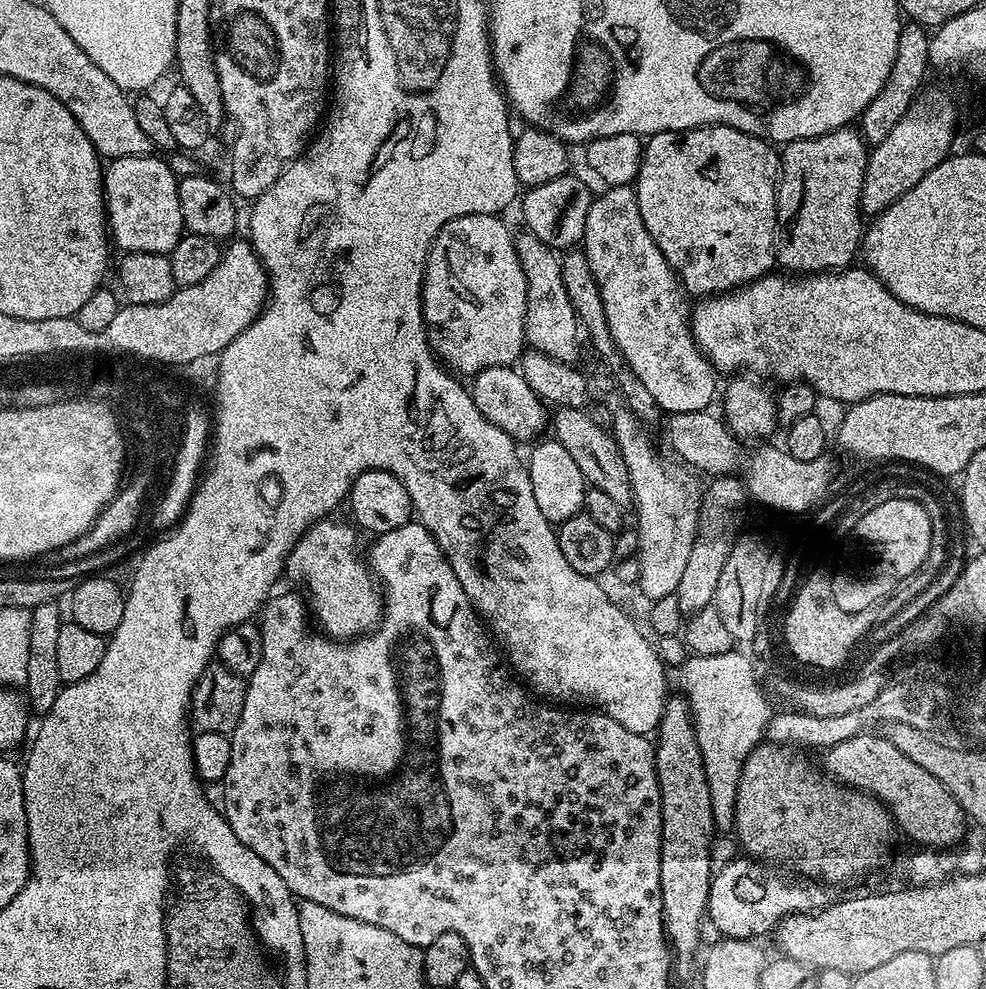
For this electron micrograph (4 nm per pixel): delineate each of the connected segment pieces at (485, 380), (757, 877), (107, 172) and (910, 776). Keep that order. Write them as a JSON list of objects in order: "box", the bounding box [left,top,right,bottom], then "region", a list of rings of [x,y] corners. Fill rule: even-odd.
[{"box":[470,364,550,442],"region":[[[503,364],[483,368],[471,377],[470,391],[474,406],[482,410],[482,418],[494,422],[494,426],[517,442],[535,441],[543,433],[540,431],[549,427],[550,412],[545,401],[540,399],[537,392],[530,390],[530,382],[526,382],[526,378],[515,367]]]},{"box":[707,856,829,939],"region":[[[748,856],[730,861],[712,877],[708,895],[707,915],[709,921],[727,939],[755,939],[766,932],[771,933],[777,922],[794,913],[819,912],[828,907],[829,889],[815,879],[790,880],[778,873],[775,867]]]},{"box":[102,154,186,256],"region":[[[156,154],[142,158],[118,158],[103,169],[102,183],[106,223],[111,239],[115,247],[116,244],[120,247],[121,253],[145,252],[168,256],[178,246],[186,229],[182,206],[178,202],[178,178],[170,170],[167,159]]]},{"box":[822,737,964,850],"region":[[[876,737],[846,738],[829,747],[823,754],[822,768],[833,780],[876,797],[889,812],[892,813],[896,827],[912,840],[918,840],[919,845],[932,850],[952,850],[961,843],[964,836],[964,807],[954,798],[952,791],[930,770],[922,770],[918,762],[910,762],[898,746],[889,740]]]}]

